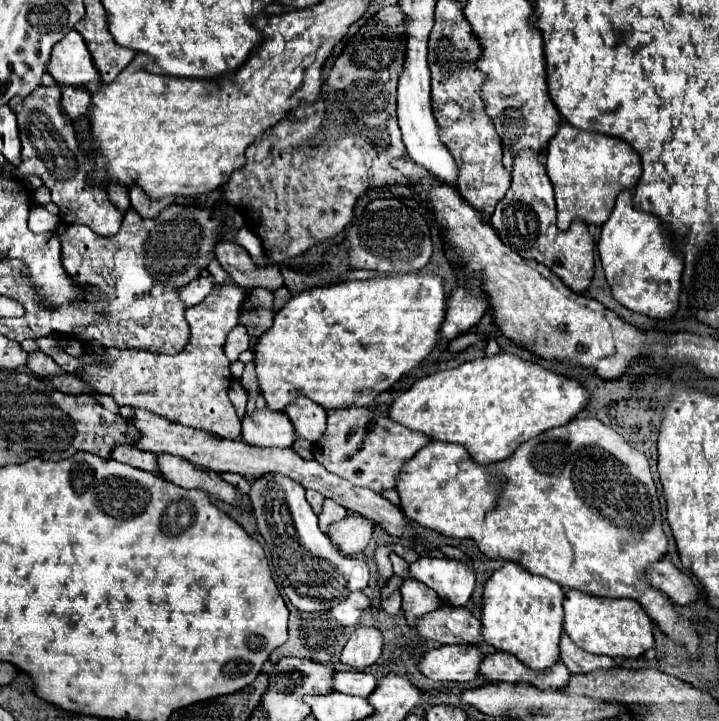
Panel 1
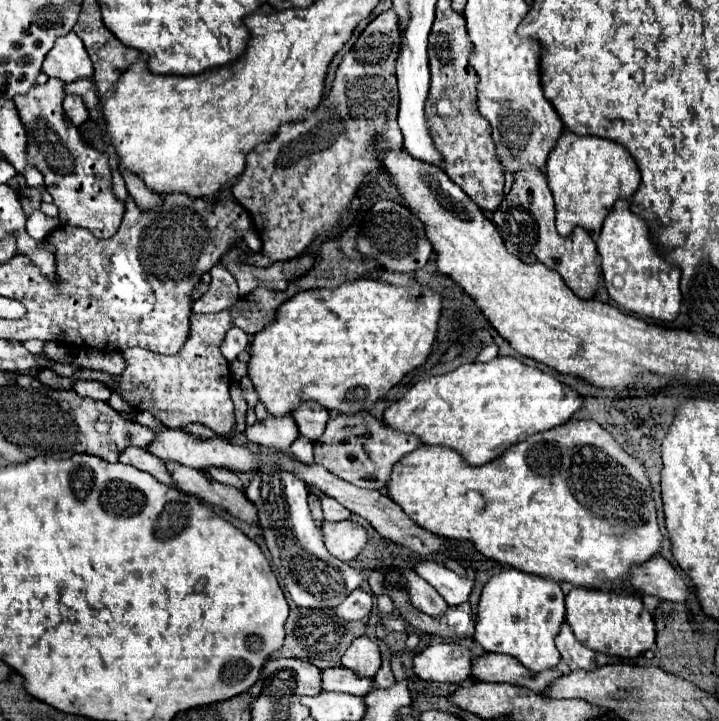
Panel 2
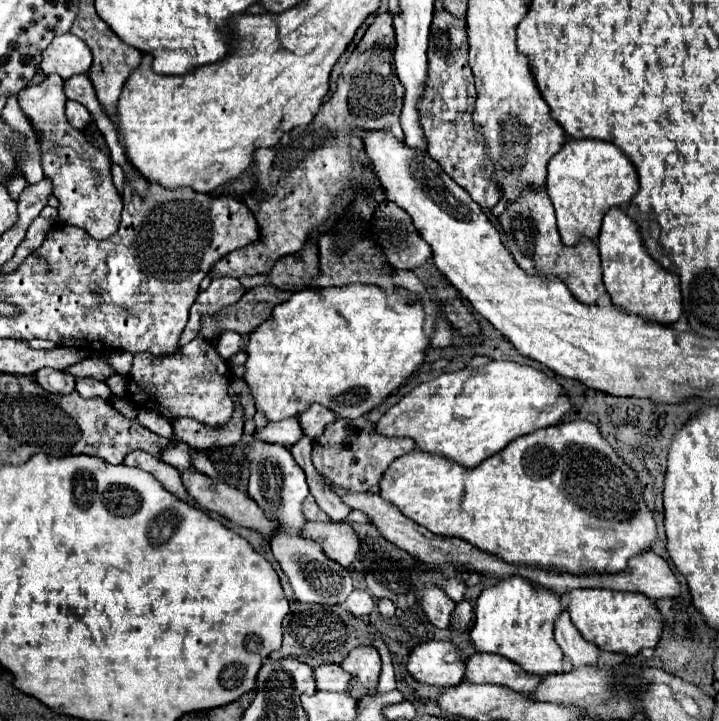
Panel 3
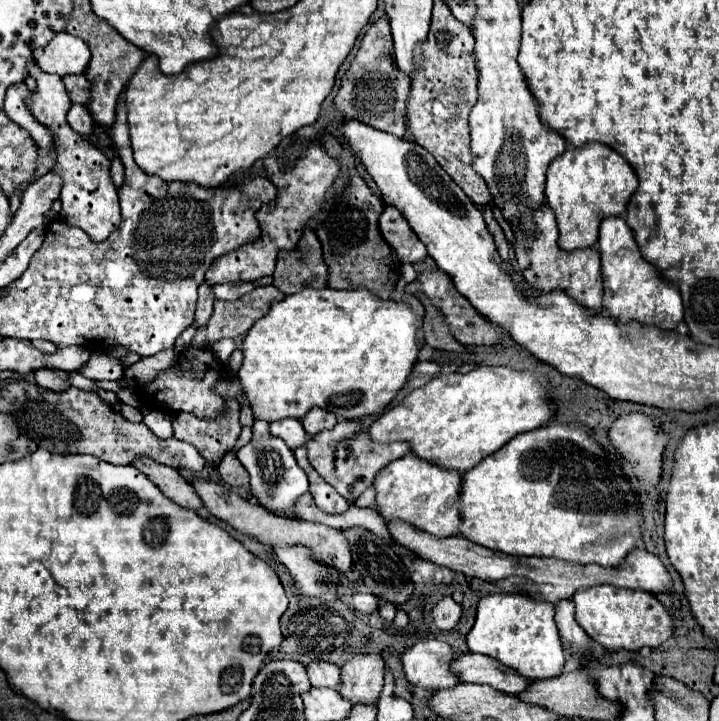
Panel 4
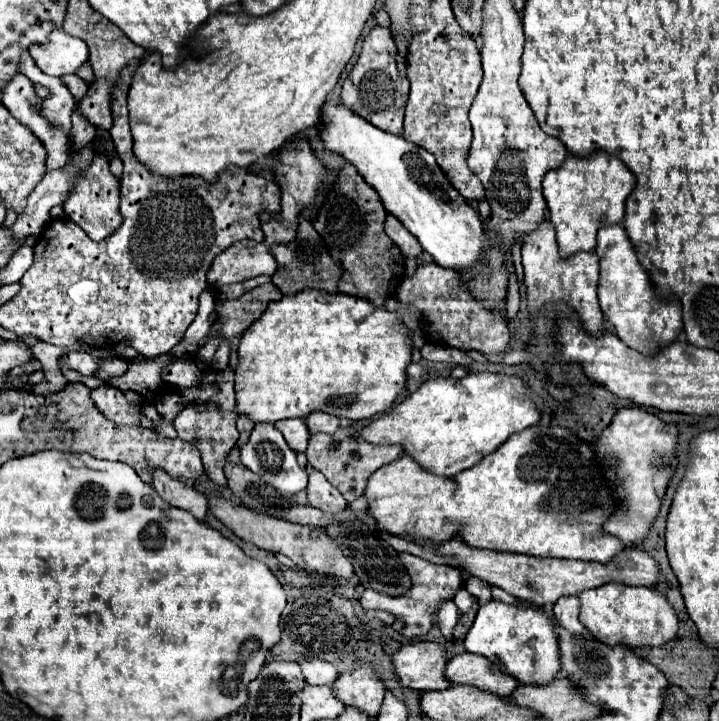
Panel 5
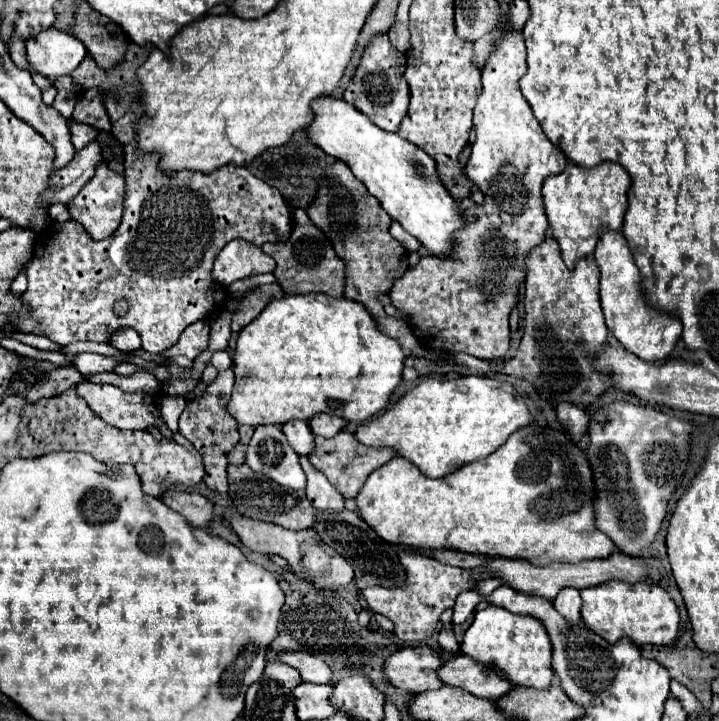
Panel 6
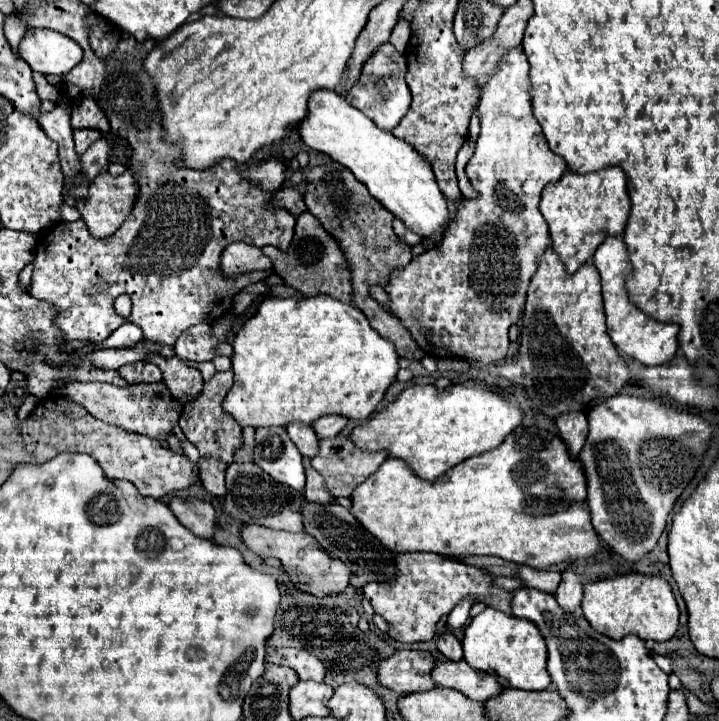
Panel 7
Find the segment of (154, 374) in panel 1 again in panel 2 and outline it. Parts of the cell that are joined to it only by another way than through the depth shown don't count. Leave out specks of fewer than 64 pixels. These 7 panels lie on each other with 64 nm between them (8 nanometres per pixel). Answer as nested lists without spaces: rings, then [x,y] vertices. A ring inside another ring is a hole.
[[[230,312],[202,314],[190,318],[190,338],[178,354],[162,356],[148,350],[132,348],[122,352],[126,370],[120,376],[120,396],[134,410],[148,410],[168,428],[182,428],[198,422],[214,430],[218,436],[228,436],[234,428],[234,404],[230,398],[230,368],[220,354],[220,342],[232,326]]]

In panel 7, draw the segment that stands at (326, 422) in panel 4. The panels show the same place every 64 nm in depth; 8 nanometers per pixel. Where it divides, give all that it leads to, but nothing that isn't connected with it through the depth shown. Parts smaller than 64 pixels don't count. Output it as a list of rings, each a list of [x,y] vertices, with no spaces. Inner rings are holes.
[[[322,416],[312,424],[312,428],[318,434],[318,438],[332,438],[344,430],[346,422],[348,420],[344,416]]]

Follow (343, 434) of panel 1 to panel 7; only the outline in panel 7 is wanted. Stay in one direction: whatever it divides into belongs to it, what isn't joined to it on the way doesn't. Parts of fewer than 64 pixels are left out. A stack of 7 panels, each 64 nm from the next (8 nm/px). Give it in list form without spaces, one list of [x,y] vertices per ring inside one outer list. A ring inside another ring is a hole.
[[[340,434],[336,438],[320,440],[320,454],[312,458],[312,468],[324,478],[324,484],[328,492],[332,492],[332,496],[350,498],[354,488],[362,484],[368,476],[372,476],[386,458],[388,458],[386,452],[360,452],[360,448],[356,448],[350,438]]]

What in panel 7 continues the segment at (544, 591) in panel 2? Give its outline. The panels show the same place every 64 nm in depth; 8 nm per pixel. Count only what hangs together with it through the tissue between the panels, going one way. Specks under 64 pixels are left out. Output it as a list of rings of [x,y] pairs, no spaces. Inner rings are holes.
[[[486,608],[476,618],[472,618],[470,626],[464,632],[462,648],[464,660],[474,670],[496,676],[504,688],[546,690],[550,686],[550,676],[546,672],[546,642],[540,636],[540,630],[528,620]]]

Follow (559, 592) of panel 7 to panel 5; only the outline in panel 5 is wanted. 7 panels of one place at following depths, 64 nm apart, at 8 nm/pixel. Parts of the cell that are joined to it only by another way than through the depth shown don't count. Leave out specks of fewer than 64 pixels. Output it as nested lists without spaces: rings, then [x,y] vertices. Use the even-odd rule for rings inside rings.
[[[564,596],[554,604],[554,616],[556,620],[574,634],[580,634],[584,626],[578,620],[578,610],[580,610],[580,600],[578,596]]]

